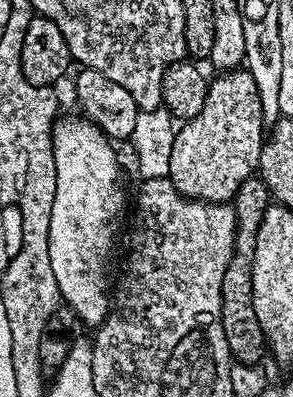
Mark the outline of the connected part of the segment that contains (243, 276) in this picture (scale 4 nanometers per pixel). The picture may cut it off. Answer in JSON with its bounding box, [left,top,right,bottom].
[221,178,272,365]

